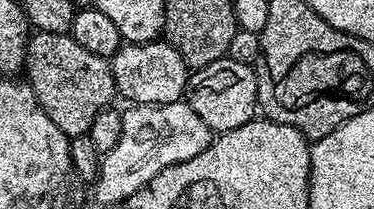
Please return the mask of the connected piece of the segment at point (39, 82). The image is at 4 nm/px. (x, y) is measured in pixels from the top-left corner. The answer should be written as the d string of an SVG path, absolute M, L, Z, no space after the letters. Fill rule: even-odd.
M35 31L30 34L25 80L37 103L41 103L45 115L49 115L49 119L61 127L68 139L88 136L93 127L93 119L97 119L99 112L108 108L114 102L111 100L117 97L110 60L101 55L93 55L93 51L85 51L81 43L66 33Z

